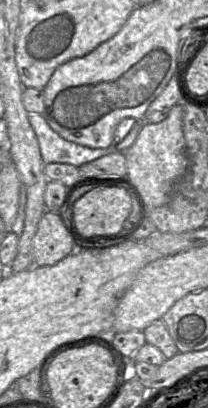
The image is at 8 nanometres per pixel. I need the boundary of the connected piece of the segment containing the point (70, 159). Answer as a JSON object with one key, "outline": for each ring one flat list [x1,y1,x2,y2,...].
{"outline":[[28,112,28,118,45,164,66,163,79,167,117,151,114,144,107,148,90,148,68,141,50,127,42,114]]}

